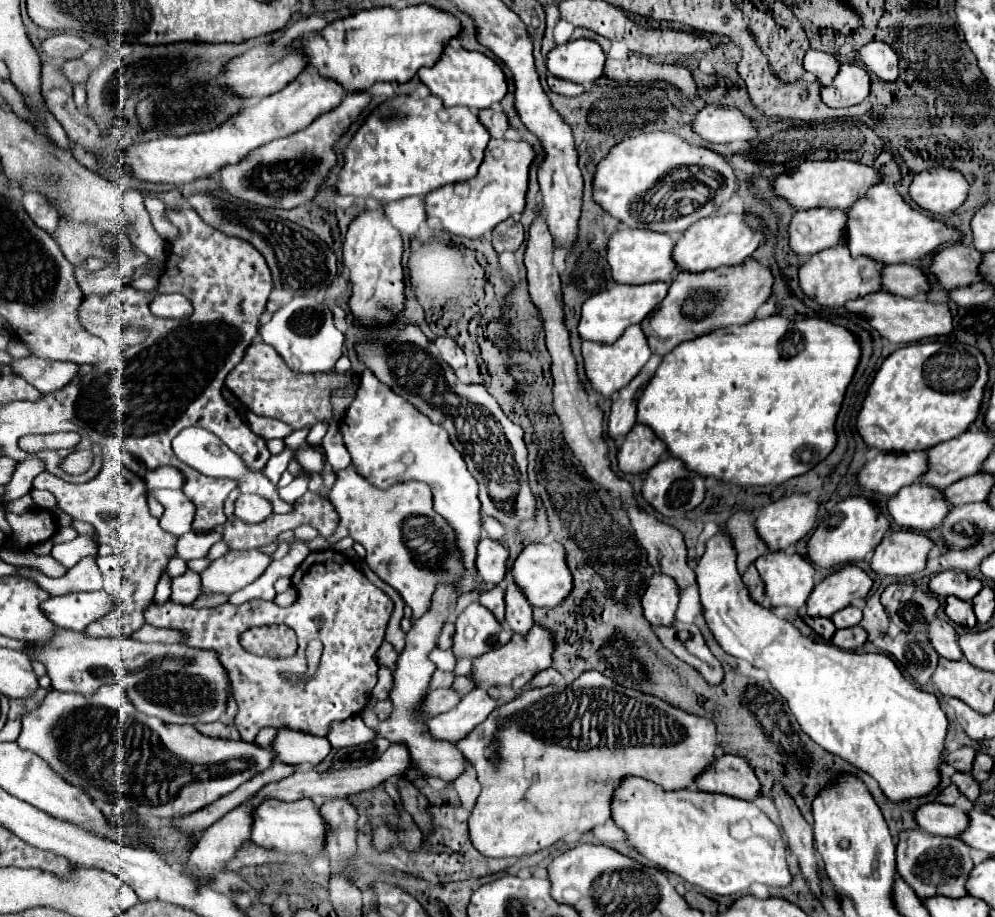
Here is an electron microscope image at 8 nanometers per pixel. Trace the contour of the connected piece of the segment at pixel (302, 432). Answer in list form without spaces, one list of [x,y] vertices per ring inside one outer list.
[[[304,428],[294,431],[291,435],[284,439],[285,447],[295,451],[300,446],[305,444],[305,438],[308,435],[310,428]]]

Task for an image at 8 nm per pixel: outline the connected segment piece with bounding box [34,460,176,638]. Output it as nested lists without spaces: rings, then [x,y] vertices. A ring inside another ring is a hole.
[[[106,460],[98,478],[90,482],[68,484],[50,472],[42,472],[34,478],[34,488],[52,492],[58,500],[60,510],[76,520],[92,524],[98,534],[98,542],[110,544],[116,554],[124,558],[124,568],[120,568],[118,580],[114,582],[114,590],[122,590],[120,604],[110,610],[102,620],[90,624],[86,632],[92,637],[115,637],[119,632],[129,638],[144,624],[144,610],[152,604],[156,582],[162,574],[164,564],[174,556],[176,544],[176,538],[164,532],[158,524],[158,518],[150,514],[144,478],[130,472],[116,460]],[[108,622],[112,622],[112,626]]]

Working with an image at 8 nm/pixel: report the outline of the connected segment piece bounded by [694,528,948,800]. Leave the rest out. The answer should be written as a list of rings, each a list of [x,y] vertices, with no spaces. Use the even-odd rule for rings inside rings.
[[[722,528],[712,540],[706,542],[706,552],[696,562],[694,572],[700,586],[704,618],[718,644],[728,654],[748,660],[754,668],[762,668],[768,674],[772,686],[788,700],[788,706],[796,716],[800,728],[818,746],[832,754],[838,754],[862,772],[870,774],[890,800],[906,800],[932,792],[932,788],[940,782],[938,764],[942,764],[942,748],[948,728],[946,714],[934,694],[918,690],[912,682],[908,682],[886,654],[850,652],[836,648],[834,644],[814,642],[802,636],[800,630],[788,620],[782,620],[768,608],[752,602],[736,570],[734,548],[730,548],[730,540],[726,540]]]

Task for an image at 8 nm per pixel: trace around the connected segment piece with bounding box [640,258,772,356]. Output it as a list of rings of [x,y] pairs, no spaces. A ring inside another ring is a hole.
[[[748,258],[744,264],[734,268],[716,268],[702,274],[680,272],[672,282],[668,296],[642,320],[640,328],[648,340],[648,346],[654,354],[664,356],[674,346],[694,340],[698,336],[710,334],[716,328],[726,328],[734,324],[746,324],[754,320],[756,310],[768,300],[772,292],[772,274],[770,270]]]

